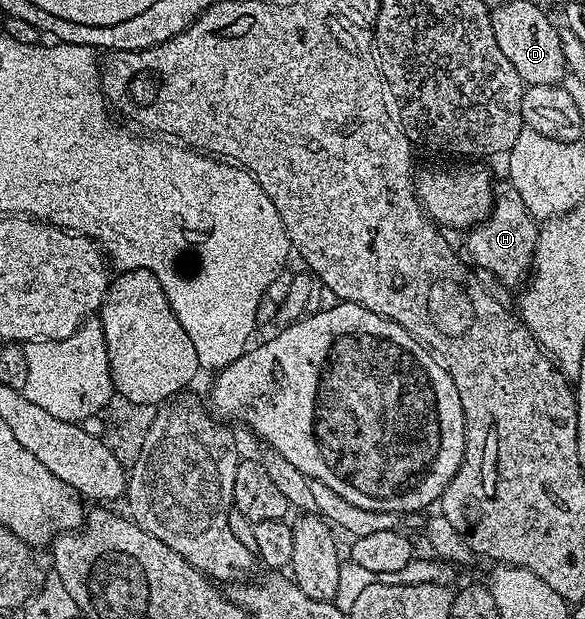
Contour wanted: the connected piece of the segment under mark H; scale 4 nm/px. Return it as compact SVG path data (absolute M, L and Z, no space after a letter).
M499 179L494 185L494 205L490 216L465 233L466 248L471 256L469 259L475 265L478 263L477 267L483 273L486 271L488 275L495 276L500 283L510 288L516 287L518 283L521 285L534 267L539 227L539 221L535 220L528 206L524 206L524 198L520 198L516 186L512 186L509 179Z

